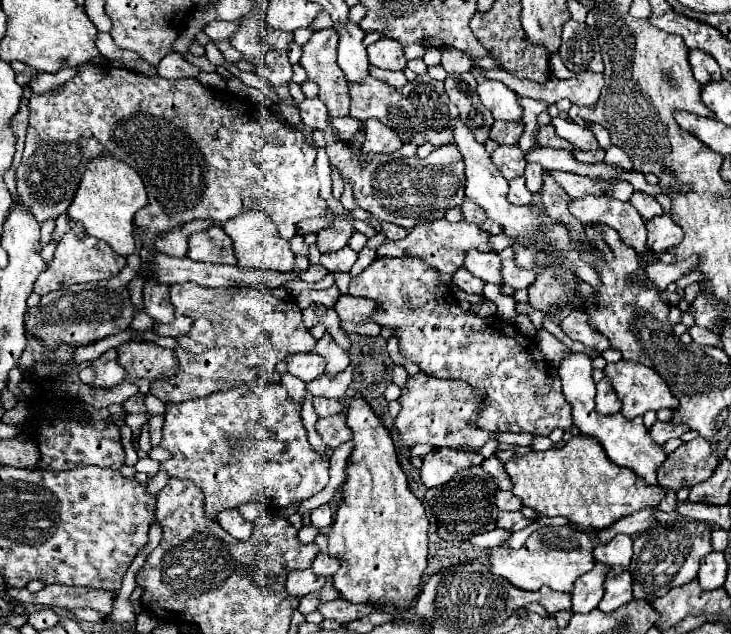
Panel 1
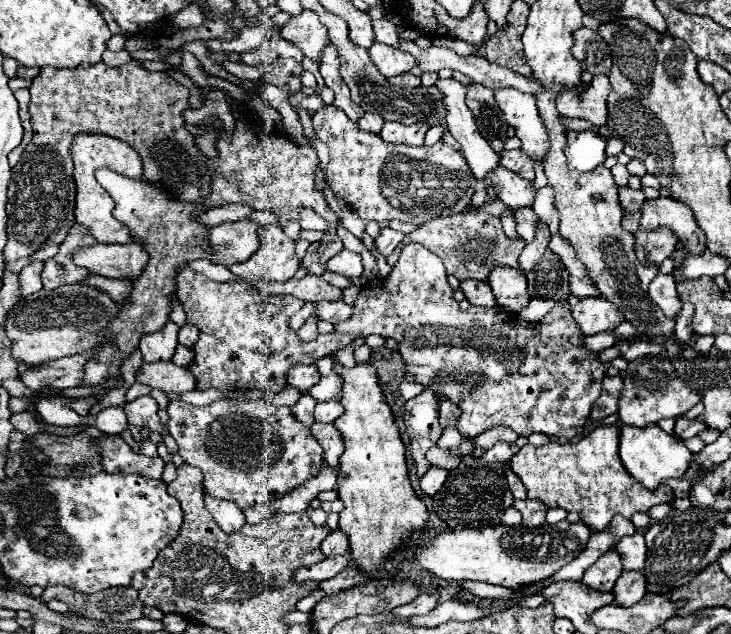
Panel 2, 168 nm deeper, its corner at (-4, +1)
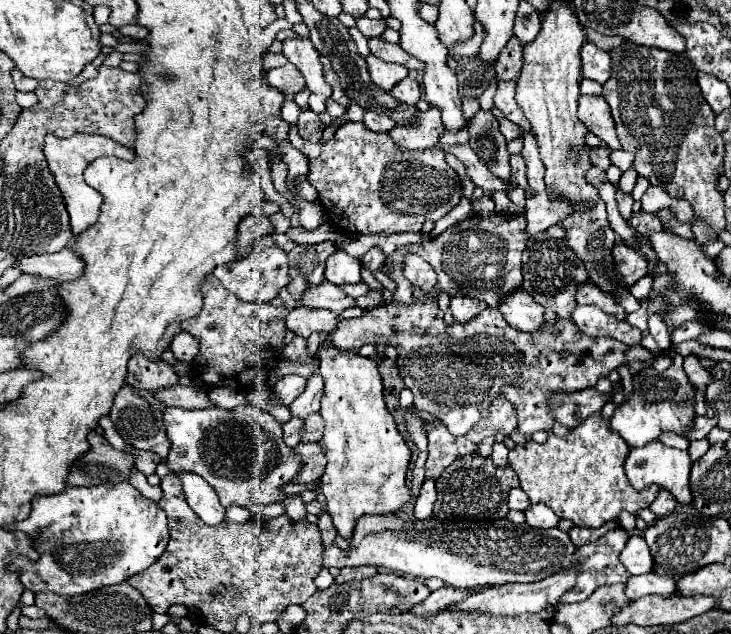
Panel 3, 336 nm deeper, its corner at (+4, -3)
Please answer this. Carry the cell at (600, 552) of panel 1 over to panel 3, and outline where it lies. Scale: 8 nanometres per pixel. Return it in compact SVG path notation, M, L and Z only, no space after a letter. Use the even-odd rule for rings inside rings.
M632 535L620 553L620 561L624 563L626 571L630 575L644 575L652 569L652 557L648 551L648 545L644 543L644 537Z

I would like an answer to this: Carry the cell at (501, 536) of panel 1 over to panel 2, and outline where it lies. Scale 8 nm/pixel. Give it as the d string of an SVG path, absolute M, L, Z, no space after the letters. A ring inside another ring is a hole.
M524 499L524 501L514 501L514 507L522 513L522 523L526 527L540 527L544 521L546 521L546 513L548 513L548 507L540 501L530 501L530 499Z

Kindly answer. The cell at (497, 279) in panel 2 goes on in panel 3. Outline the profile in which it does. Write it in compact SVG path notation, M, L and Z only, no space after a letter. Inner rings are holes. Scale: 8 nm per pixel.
M522 289L502 295L498 299L498 311L512 327L520 331L538 331L544 323L544 307L540 307Z

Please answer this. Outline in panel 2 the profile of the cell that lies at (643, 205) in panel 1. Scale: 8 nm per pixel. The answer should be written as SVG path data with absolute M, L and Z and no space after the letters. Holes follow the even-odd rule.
M658 197L654 201L646 201L642 207L640 227L670 229L690 255L702 255L706 251L704 233L700 231L700 227L696 227L692 211L672 197Z

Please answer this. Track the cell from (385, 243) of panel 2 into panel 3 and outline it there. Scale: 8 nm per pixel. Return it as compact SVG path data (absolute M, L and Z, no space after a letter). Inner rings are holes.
M372 247L372 249L362 257L362 263L368 267L368 271L378 271L378 269L382 267L384 259L386 259L384 251L382 251L380 247Z

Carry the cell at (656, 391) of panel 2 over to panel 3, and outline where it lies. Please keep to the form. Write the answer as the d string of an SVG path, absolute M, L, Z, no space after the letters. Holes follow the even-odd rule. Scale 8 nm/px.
M674 355L674 361L666 371L658 373L652 365L646 369L640 369L638 373L632 375L634 391L628 399L624 399L612 419L610 427L620 433L620 437L630 445L630 447L642 447L652 439L658 439L662 431L674 431L682 435L688 425L694 419L694 403L696 403L696 393L698 389L690 383L688 375L682 369L682 355Z

